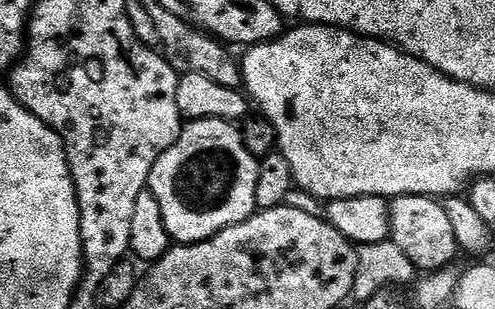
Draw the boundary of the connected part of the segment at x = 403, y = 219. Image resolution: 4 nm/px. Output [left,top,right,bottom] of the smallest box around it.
[389,195,458,273]

